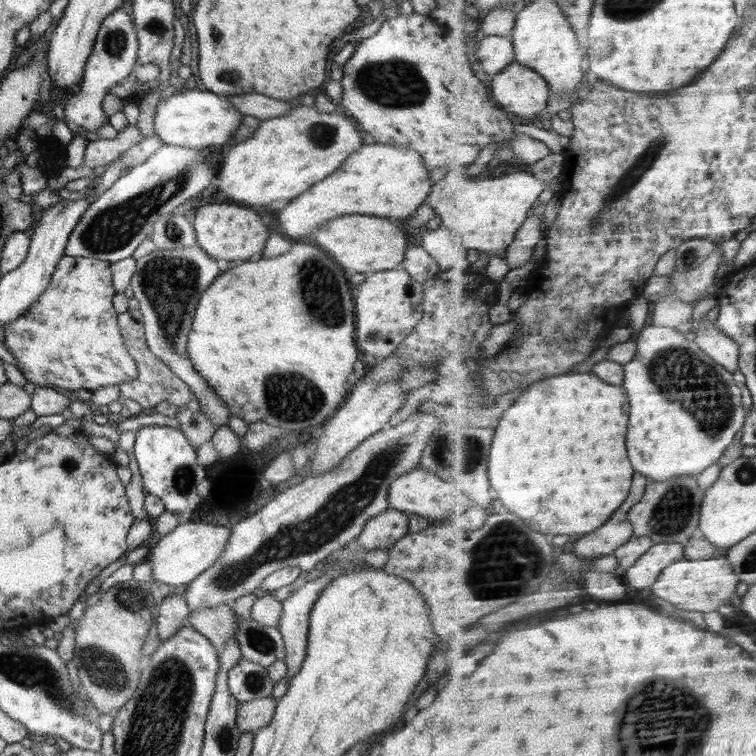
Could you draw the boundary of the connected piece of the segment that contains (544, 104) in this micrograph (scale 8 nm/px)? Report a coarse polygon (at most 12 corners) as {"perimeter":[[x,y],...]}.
{"perimeter":[[518,62],[488,83],[507,112],[534,121],[552,94],[540,72]]}

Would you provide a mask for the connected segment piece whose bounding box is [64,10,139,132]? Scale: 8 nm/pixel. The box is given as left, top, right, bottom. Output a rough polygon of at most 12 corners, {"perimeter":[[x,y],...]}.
{"perimeter":[[130,13],[100,25],[67,126],[96,131],[108,90],[131,78],[139,42]]}

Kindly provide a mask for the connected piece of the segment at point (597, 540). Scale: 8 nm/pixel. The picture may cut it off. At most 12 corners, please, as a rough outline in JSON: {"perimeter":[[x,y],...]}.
{"perimeter":[[612,518],[581,536],[582,558],[614,554],[635,537],[629,520]]}

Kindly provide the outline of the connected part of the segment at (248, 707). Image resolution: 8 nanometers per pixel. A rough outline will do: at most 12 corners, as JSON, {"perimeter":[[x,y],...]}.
{"perimeter":[[271,695],[240,703],[236,724],[256,733],[270,724],[277,701]]}

